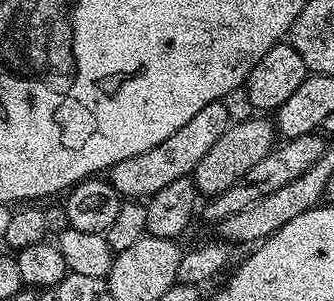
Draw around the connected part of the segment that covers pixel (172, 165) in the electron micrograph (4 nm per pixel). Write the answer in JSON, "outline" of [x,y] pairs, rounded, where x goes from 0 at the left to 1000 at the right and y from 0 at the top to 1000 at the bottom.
{"outline":[[[668,336],[620,346],[614,359],[599,359],[599,372],[587,372],[587,385],[575,385],[575,399],[563,399],[563,412],[551,412],[551,425],[527,425],[527,439],[515,439],[515,452],[503,452],[503,465],[491,465],[491,478],[467,478],[467,492],[437,492],[431,505],[419,505],[419,518],[359,532],[344,551],[329,555],[323,598],[368,661],[446,664],[467,638],[479,638],[479,625],[515,611],[515,598],[572,588],[587,545],[599,545],[599,532],[611,532],[611,518],[629,502],[635,478],[647,478],[647,465],[659,465],[659,452],[671,452],[671,439],[692,412]]]}

